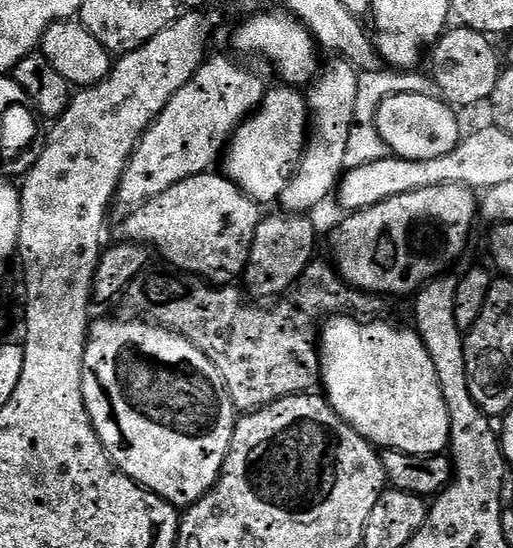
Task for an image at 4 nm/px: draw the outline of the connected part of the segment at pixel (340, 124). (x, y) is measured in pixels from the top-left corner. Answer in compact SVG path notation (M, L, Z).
M332 59L325 68L323 65L318 79L311 85L312 93L309 91L306 96L311 128L304 145L304 159L278 201L279 207L289 214L311 213L311 208L318 207L331 192L333 195L349 163L348 147L352 144L352 127L356 124L356 99L360 96L362 76L351 60Z

